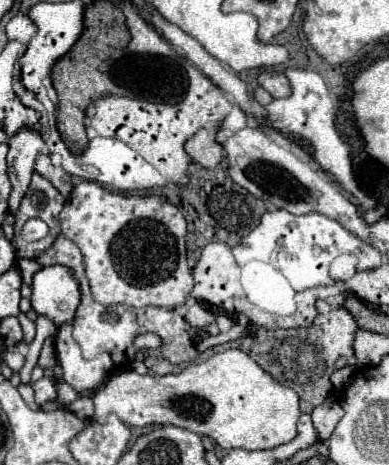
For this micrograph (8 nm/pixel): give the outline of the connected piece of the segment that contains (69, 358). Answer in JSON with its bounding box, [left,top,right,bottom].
[55,321,113,391]

